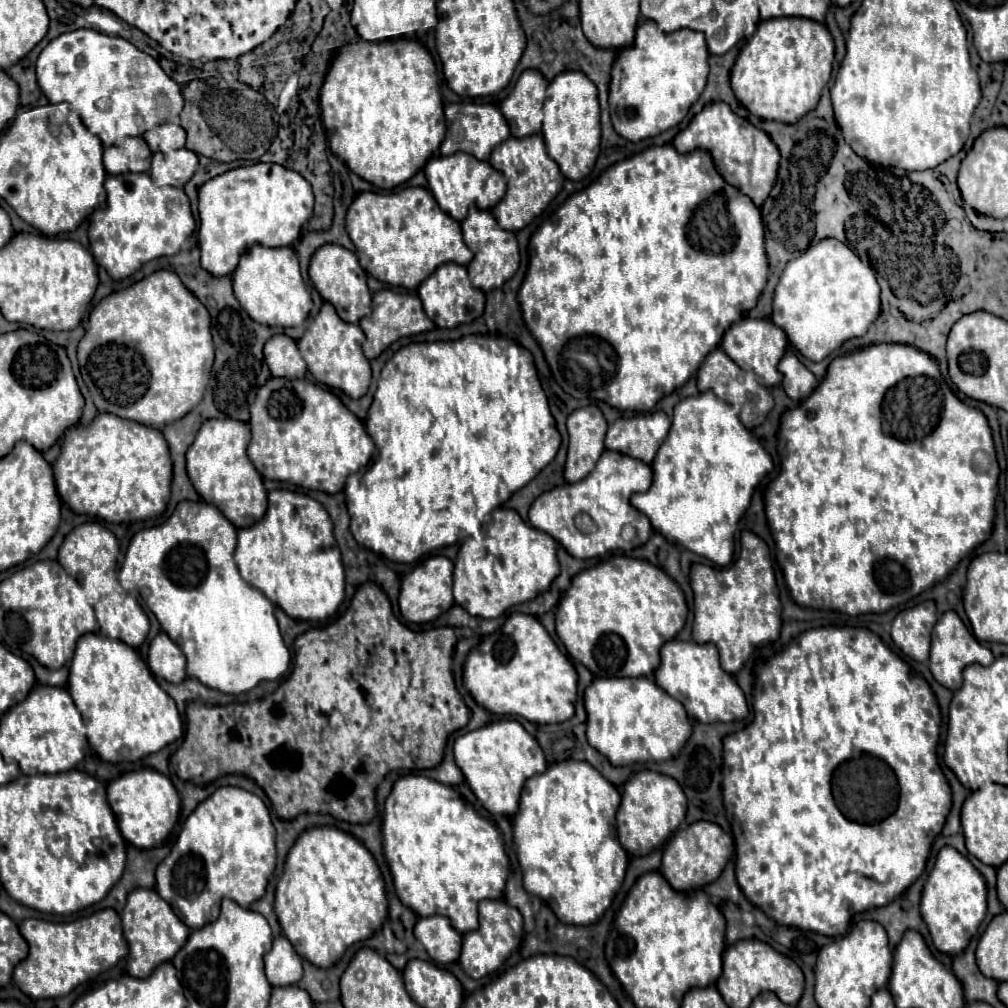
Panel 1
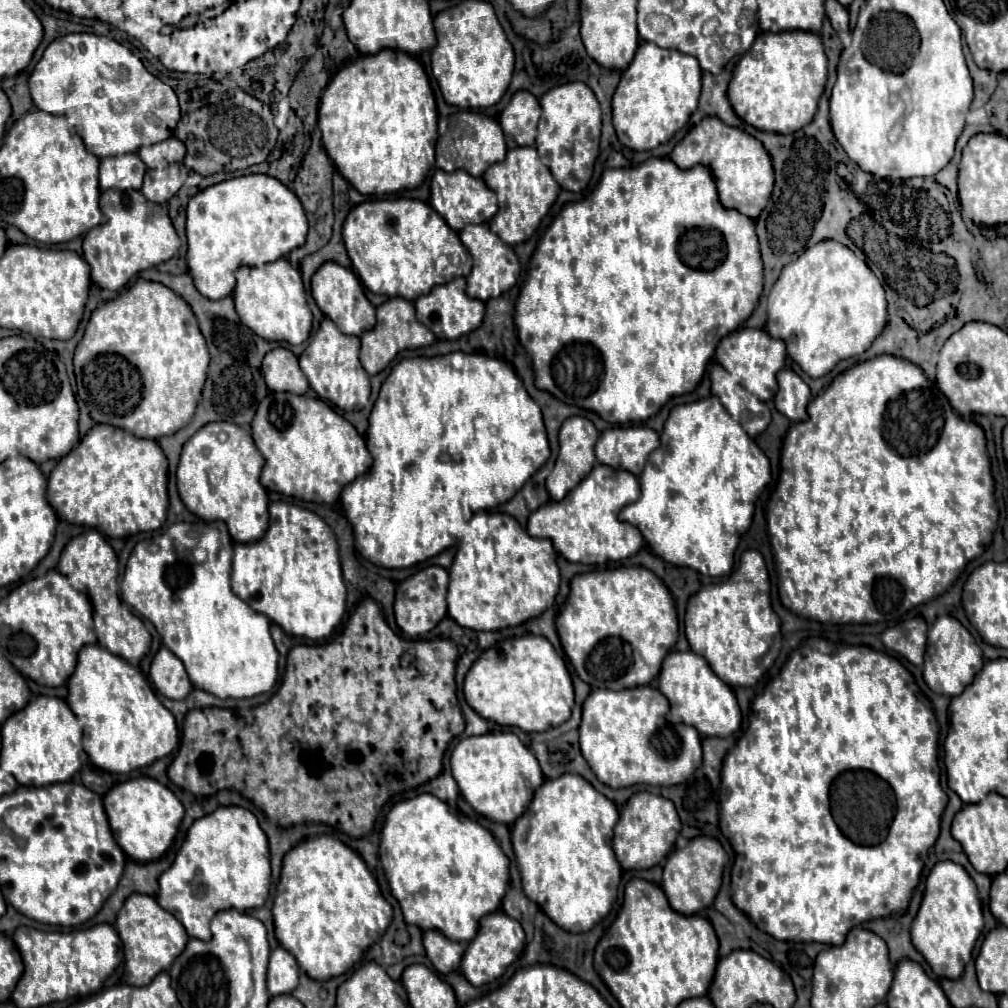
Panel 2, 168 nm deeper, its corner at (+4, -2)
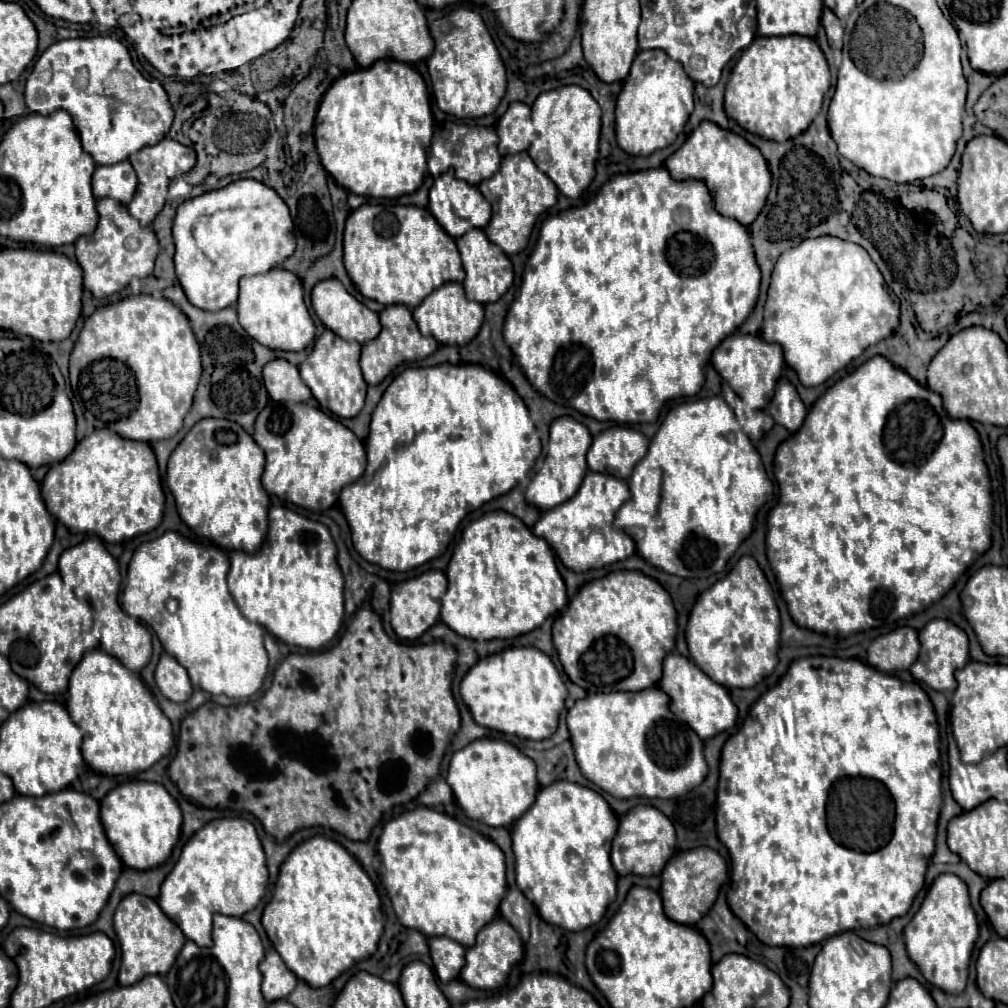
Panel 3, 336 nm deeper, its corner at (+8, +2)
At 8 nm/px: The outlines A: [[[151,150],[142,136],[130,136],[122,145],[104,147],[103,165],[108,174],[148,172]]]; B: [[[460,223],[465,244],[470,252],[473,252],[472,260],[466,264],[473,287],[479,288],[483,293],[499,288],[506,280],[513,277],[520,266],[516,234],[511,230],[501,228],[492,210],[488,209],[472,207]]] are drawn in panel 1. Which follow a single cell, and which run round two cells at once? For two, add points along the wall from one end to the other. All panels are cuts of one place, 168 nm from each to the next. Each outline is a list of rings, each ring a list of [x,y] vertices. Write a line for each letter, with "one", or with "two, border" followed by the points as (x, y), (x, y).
A: one
B: one

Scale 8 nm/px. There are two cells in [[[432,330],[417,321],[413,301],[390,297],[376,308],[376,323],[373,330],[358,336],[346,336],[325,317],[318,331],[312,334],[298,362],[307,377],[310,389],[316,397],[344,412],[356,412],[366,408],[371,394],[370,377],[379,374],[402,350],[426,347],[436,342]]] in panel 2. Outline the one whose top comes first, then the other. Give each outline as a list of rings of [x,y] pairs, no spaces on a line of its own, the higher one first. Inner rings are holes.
[[[390,297],[376,308],[376,323],[373,330],[360,336],[360,361],[370,377],[379,374],[402,350],[426,347],[436,342],[432,330],[417,321],[413,301],[400,297]]]
[[[325,317],[318,331],[312,334],[298,362],[303,375],[307,377],[310,389],[316,397],[332,404],[344,412],[356,412],[366,408],[371,394],[370,376],[360,361],[360,337],[346,336]]]

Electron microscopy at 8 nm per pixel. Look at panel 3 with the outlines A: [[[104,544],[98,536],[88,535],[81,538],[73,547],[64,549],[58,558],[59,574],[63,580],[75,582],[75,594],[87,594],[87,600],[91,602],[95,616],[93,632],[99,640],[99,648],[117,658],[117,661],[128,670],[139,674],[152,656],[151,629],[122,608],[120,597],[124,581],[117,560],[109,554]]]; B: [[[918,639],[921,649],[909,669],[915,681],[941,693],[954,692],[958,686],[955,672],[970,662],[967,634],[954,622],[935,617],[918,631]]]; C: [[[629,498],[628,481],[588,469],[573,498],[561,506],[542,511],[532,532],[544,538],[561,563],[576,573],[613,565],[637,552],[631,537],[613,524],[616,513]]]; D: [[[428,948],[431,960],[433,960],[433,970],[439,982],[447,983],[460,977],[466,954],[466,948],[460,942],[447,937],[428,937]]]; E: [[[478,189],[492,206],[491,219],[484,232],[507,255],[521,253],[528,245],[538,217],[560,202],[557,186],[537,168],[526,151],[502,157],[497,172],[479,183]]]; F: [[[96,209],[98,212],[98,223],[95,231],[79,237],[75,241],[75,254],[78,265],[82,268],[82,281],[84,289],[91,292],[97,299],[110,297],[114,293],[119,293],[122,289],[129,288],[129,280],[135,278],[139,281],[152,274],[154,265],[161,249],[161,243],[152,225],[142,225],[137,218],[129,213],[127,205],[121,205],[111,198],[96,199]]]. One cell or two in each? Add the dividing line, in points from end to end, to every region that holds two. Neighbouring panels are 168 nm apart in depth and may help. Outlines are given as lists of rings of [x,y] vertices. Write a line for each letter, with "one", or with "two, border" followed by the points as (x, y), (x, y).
A: one
B: one
C: one
D: one
E: one
F: one

